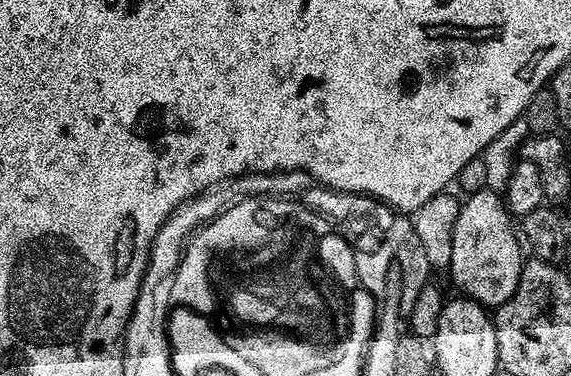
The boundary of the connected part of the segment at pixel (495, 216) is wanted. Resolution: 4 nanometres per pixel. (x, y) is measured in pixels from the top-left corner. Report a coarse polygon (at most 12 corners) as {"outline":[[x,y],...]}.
{"outline":[[507,204],[460,205],[452,280],[484,308],[513,296],[525,261]]}

